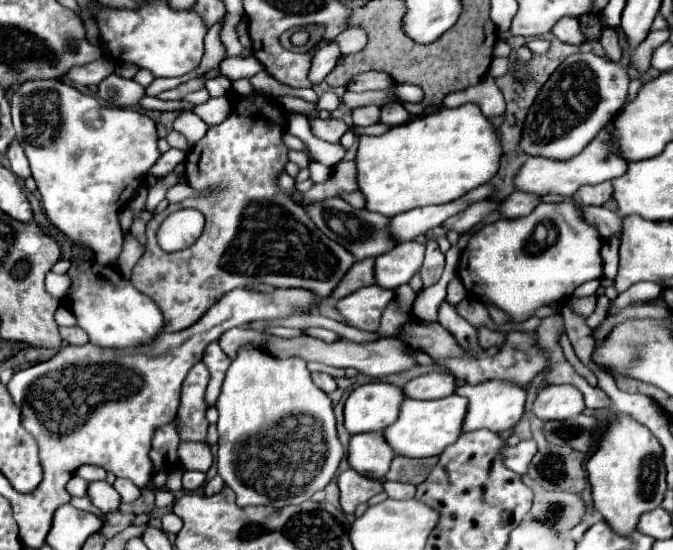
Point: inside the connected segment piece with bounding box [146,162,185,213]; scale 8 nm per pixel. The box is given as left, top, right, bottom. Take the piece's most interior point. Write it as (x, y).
(157, 193)

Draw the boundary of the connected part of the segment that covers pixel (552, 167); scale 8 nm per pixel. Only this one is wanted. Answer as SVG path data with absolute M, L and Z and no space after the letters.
M602 130L578 156L570 158L568 162L552 162L548 158L528 158L524 166L518 170L514 178L514 186L520 192L530 192L536 196L544 194L558 194L558 196L574 196L576 190L584 184L600 184L604 180L618 178L618 174L624 174L628 160L616 156L610 146L610 136L606 130Z

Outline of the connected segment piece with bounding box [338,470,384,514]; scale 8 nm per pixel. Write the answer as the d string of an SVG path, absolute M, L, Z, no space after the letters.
M346 470L338 476L338 488L340 488L340 504L346 514L354 514L358 504L368 502L374 494L384 490L378 480L364 478L354 470Z

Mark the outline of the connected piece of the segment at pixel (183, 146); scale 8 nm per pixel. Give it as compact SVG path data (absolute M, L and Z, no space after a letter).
M174 130L174 132L170 132L166 140L168 140L168 144L170 144L172 148L178 148L178 150L182 150L182 152L188 152L188 150L192 148L192 146L190 146L190 142L186 140L186 136L184 136L184 134L180 134L180 132L176 132L176 130Z

